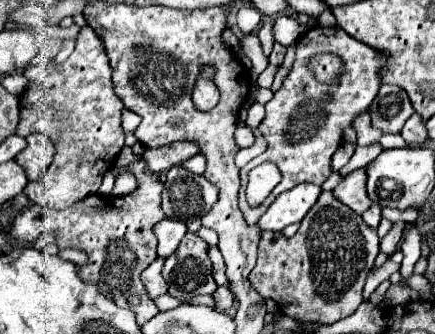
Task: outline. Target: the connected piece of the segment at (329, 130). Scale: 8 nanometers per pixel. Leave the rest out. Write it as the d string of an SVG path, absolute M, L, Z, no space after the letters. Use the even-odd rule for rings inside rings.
M339 26L335 28L311 28L303 38L301 44L297 44L295 50L295 64L291 74L285 78L283 86L275 92L273 100L265 104L267 116L259 126L259 132L265 136L269 148L251 160L241 170L241 190L239 190L239 208L247 220L247 224L257 224L259 216L267 210L267 206L285 192L291 184L303 184L311 182L321 186L329 174L331 174L331 156L341 146L343 130L351 126L353 118L361 112L369 110L369 104L373 102L381 80L379 80L379 66L383 66L383 54L375 54L369 46L363 42L351 38L345 30ZM317 54L335 54L343 62L343 74L337 84L323 84L319 82L313 72L309 70L309 60ZM325 94L331 94L331 100L325 100ZM261 162L273 162L281 170L281 184L273 188L269 194L269 200L265 200L259 210L253 210L245 200L245 184L247 174L251 168L255 168Z

